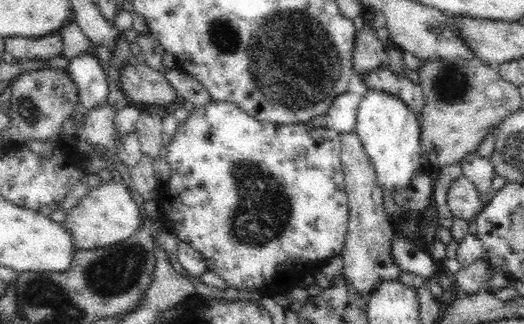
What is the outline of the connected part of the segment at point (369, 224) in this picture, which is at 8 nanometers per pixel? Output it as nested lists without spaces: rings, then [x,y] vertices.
[[[340,133],[341,153],[345,186],[349,200],[347,238],[340,254],[343,260],[343,275],[348,285],[360,296],[368,298],[376,285],[382,281],[398,281],[401,270],[392,257],[392,242],[396,231],[382,206],[382,185],[373,172],[372,161],[364,152],[358,133]]]

